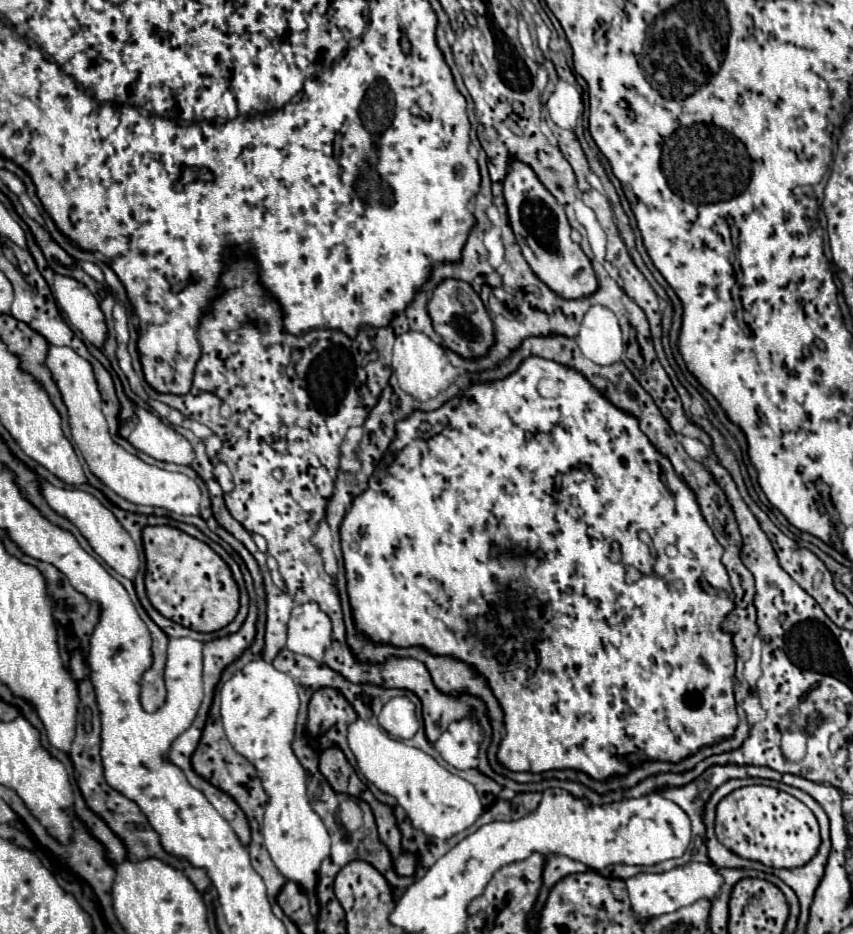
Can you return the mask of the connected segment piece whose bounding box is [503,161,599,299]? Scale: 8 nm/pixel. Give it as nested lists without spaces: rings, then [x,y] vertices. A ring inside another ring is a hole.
[[[511,161],[511,169],[503,183],[503,191],[511,229],[515,231],[517,243],[533,273],[563,299],[583,299],[587,295],[593,295],[599,285],[591,261],[571,239],[571,225],[565,217],[563,207],[543,187],[533,169],[521,161]]]

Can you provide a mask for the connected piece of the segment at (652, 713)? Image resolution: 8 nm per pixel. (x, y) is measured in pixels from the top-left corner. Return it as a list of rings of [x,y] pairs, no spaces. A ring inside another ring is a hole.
[[[529,357],[521,363],[521,367],[511,373],[507,379],[501,379],[501,381],[495,381],[495,383],[477,383],[477,385],[471,385],[465,393],[453,397],[451,401],[447,401],[443,407],[439,407],[437,411],[429,411],[429,413],[423,413],[423,411],[415,411],[411,417],[403,419],[401,423],[397,423],[397,437],[393,439],[391,447],[387,449],[387,455],[383,455],[381,463],[377,465],[375,473],[371,475],[369,479],[369,487],[367,491],[363,491],[351,505],[351,509],[347,511],[345,519],[343,519],[343,525],[341,525],[341,547],[343,547],[343,557],[345,557],[345,571],[347,571],[347,591],[349,591],[349,603],[353,607],[353,617],[355,617],[355,625],[361,633],[369,635],[373,641],[387,641],[387,643],[393,643],[397,647],[411,647],[411,645],[419,645],[419,647],[425,647],[429,649],[433,655],[451,655],[455,659],[461,659],[469,665],[473,665],[489,683],[493,695],[499,699],[501,708],[504,713],[504,727],[506,730],[505,737],[499,745],[499,751],[497,751],[497,759],[499,763],[503,763],[507,769],[511,771],[531,771],[531,773],[541,773],[545,769],[577,769],[577,771],[585,771],[587,775],[591,775],[593,779],[607,779],[615,773],[627,773],[633,763],[641,763],[645,759],[649,761],[671,761],[671,763],[677,763],[681,759],[685,759],[687,755],[691,755],[693,751],[697,751],[699,747],[703,745],[713,745],[717,743],[719,739],[723,737],[731,737],[737,723],[739,723],[739,717],[737,717],[737,711],[735,711],[735,699],[733,699],[733,685],[735,685],[735,679],[733,679],[733,673],[735,673],[735,653],[733,653],[733,645],[731,645],[731,635],[729,633],[723,633],[721,631],[721,621],[723,617],[733,609],[733,591],[731,591],[731,583],[729,583],[729,575],[721,563],[721,555],[723,555],[723,547],[717,543],[717,539],[713,537],[713,531],[707,527],[701,511],[699,511],[699,505],[695,503],[695,495],[693,491],[683,483],[683,479],[679,479],[679,475],[675,475],[671,463],[667,461],[667,457],[663,457],[659,451],[655,451],[655,447],[651,445],[651,441],[639,431],[639,423],[633,415],[627,415],[623,411],[619,411],[617,407],[613,407],[611,403],[607,403],[607,399],[603,399],[603,395],[599,391],[595,391],[595,387],[591,387],[591,383],[587,383],[587,379],[583,379],[583,375],[579,375],[577,371],[573,369],[567,369],[559,363],[553,363],[553,361],[547,361],[543,357]],[[543,379],[549,379],[549,381],[555,381],[557,385],[557,393],[555,397],[543,397],[539,395],[539,383]],[[669,547],[675,547],[675,551],[671,553]],[[625,567],[635,567],[637,571],[641,571],[641,579],[635,581],[635,583],[627,583],[625,581]],[[673,579],[679,579],[683,583],[683,589],[679,591],[671,591],[667,585],[669,581]],[[505,587],[511,587],[512,590],[518,590],[517,592],[503,592]],[[513,595],[513,598],[520,598],[520,600],[531,595],[535,595],[541,602],[541,616],[537,621],[530,620],[525,617],[522,607],[522,602],[519,600],[508,600],[507,598]],[[473,615],[479,615],[479,617],[486,616],[489,619],[494,618],[498,622],[499,629],[503,635],[505,642],[500,643],[500,650],[496,653],[496,656],[491,655],[490,657],[485,656],[485,649],[498,644],[496,639],[487,635],[484,637],[486,641],[486,648],[479,637],[475,634],[469,633],[469,623],[467,619],[473,617]],[[525,621],[525,627],[533,629],[540,639],[532,643],[532,647],[526,645],[525,637],[521,633],[521,627]]]

